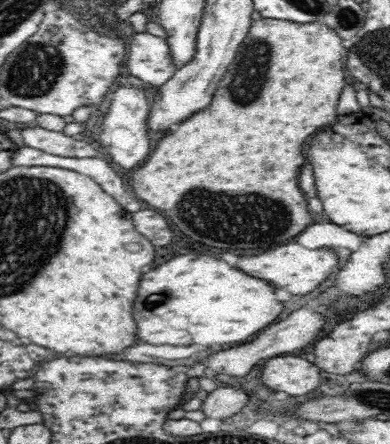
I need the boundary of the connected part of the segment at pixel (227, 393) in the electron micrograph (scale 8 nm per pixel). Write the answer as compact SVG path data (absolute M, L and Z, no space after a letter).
M219 384L208 393L201 410L207 417L225 419L239 413L249 403L249 398L249 393L241 387Z

